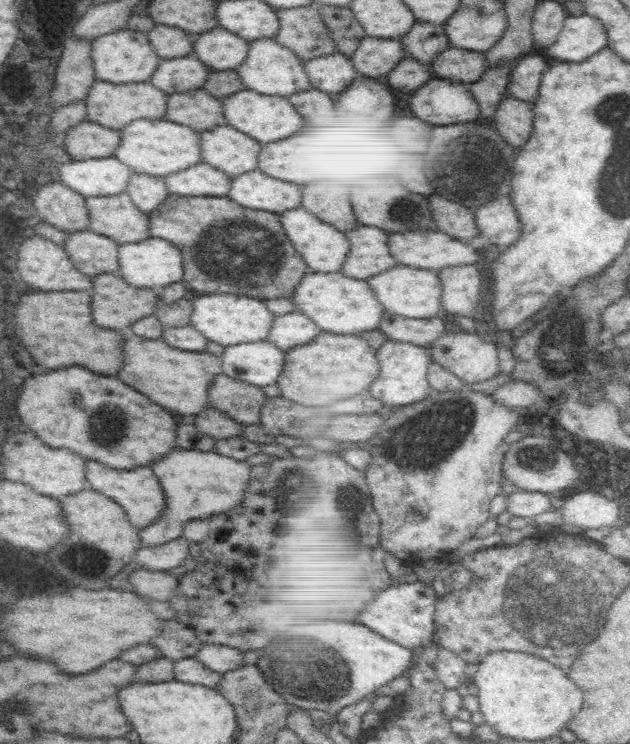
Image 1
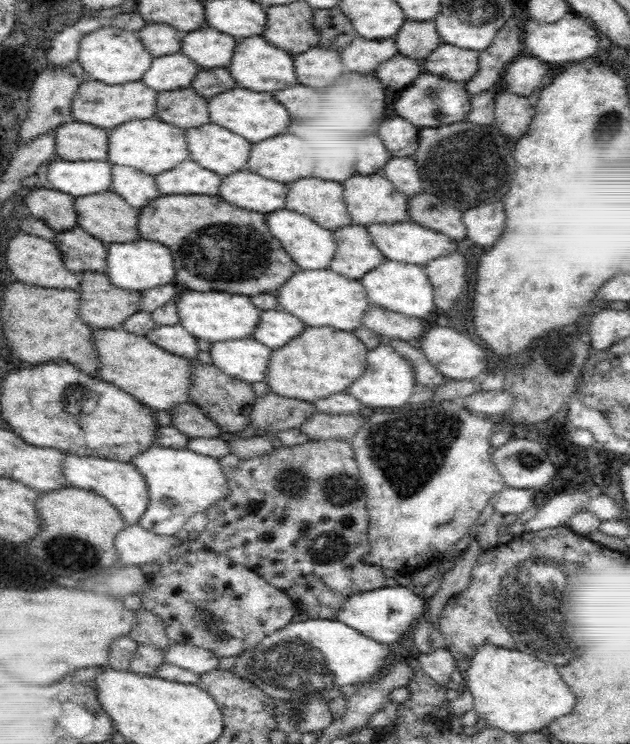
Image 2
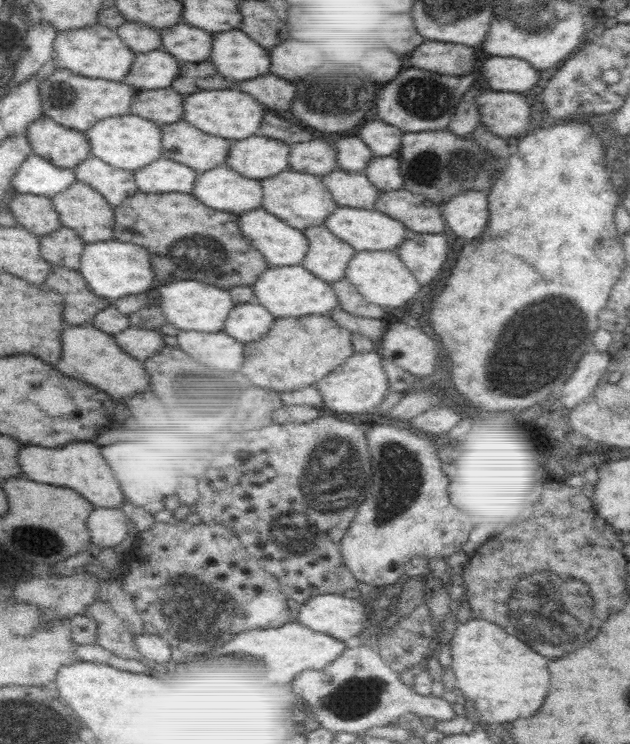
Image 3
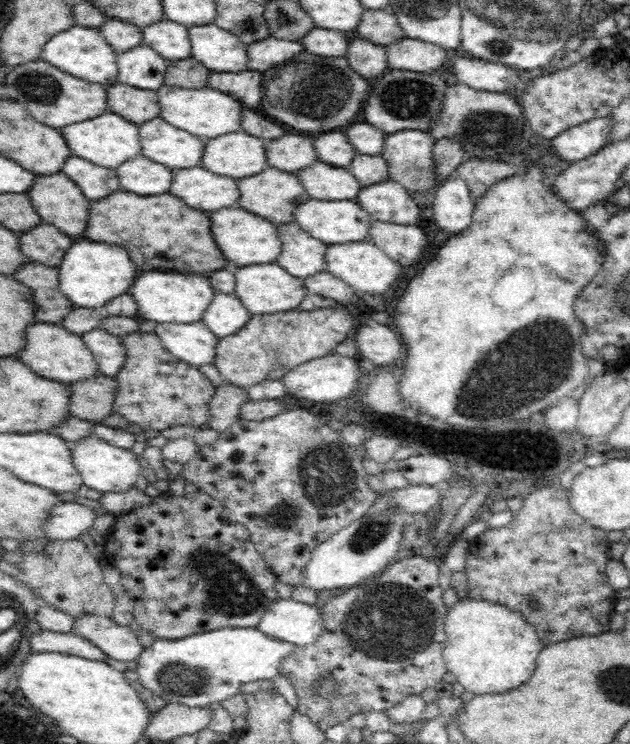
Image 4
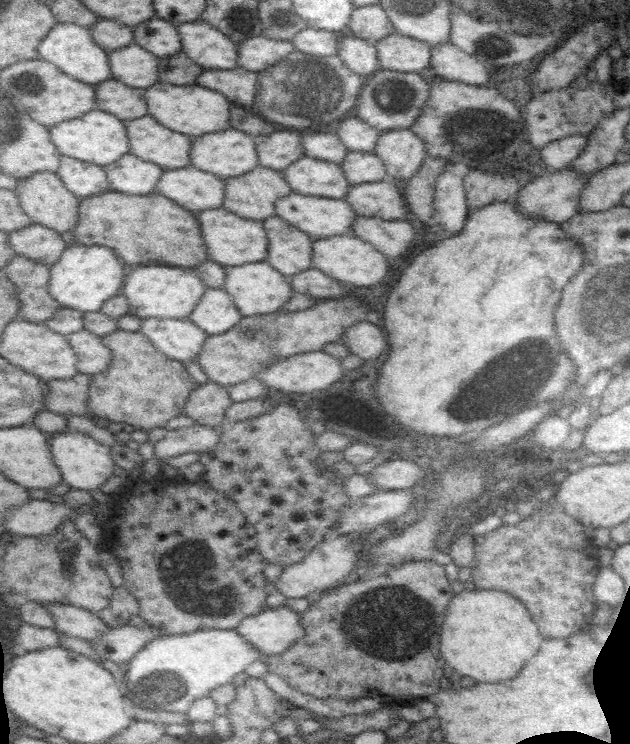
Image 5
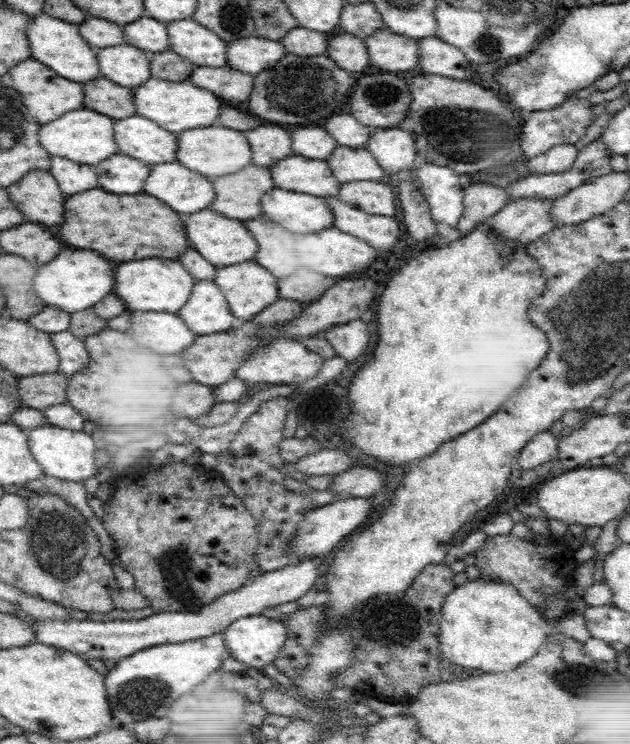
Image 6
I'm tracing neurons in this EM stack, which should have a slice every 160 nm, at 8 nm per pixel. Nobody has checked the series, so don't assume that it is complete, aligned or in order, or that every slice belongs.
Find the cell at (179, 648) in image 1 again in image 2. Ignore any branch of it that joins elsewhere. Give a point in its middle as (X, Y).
(151, 630)

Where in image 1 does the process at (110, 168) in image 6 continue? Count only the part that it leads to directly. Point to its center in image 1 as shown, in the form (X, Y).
(204, 180)

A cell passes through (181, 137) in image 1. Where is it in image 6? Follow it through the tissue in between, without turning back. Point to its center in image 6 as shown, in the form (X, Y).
(83, 136)

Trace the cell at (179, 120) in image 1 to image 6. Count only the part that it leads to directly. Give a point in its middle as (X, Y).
(105, 97)

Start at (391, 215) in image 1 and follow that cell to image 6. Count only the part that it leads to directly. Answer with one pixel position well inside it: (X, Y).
(301, 175)

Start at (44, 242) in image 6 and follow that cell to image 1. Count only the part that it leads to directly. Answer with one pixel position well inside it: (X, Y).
(93, 254)

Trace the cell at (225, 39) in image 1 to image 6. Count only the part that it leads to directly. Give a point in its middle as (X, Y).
(150, 35)

